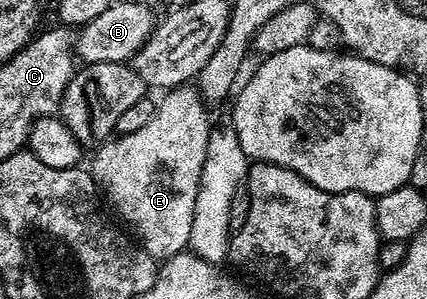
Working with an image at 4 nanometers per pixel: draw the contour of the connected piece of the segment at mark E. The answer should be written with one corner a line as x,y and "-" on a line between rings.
185,84
171,89
163,98
166,99
157,103
152,120
148,120
144,128
136,132
118,134
97,147
93,151
94,166
92,165
94,181
104,191
108,202
110,197
111,204
118,209
117,217
122,217
127,222
127,227
135,226
138,229
137,241
155,260
171,258
183,253
188,247
201,169
204,168
212,129
212,121
210,122
209,116
206,115
207,103
203,102
197,89

